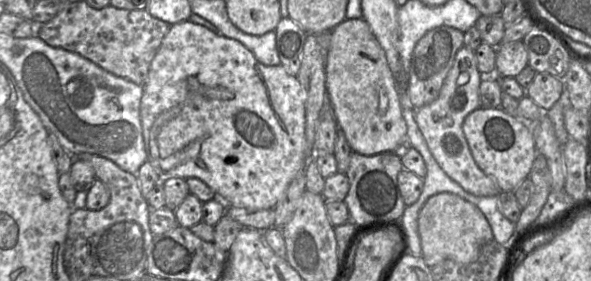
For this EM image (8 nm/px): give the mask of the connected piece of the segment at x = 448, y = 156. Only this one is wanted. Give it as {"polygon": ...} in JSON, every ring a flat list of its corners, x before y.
{"polygon":[[462,46,456,53,453,65,445,78,438,97,430,104,414,110,414,118,428,145,428,148,441,169,465,191,476,196,497,196,501,192,495,181,476,164,463,133,462,125,468,114,480,108,479,86,482,73,476,63,475,51]]}

